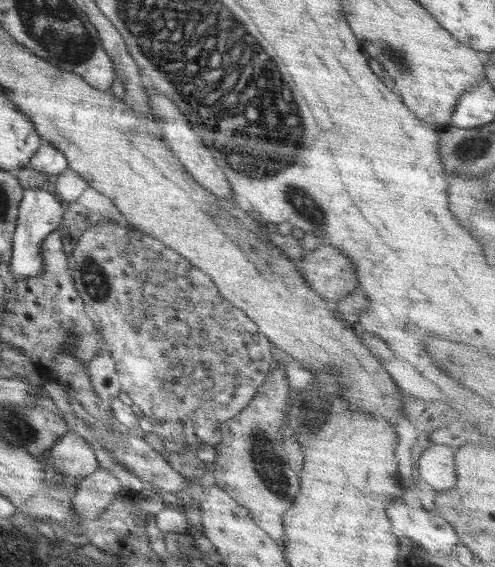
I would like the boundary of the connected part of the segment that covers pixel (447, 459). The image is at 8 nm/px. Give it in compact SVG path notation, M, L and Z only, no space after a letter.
M437 444L427 448L419 458L419 478L431 484L435 490L453 488L457 482L455 464L453 464L453 448Z

